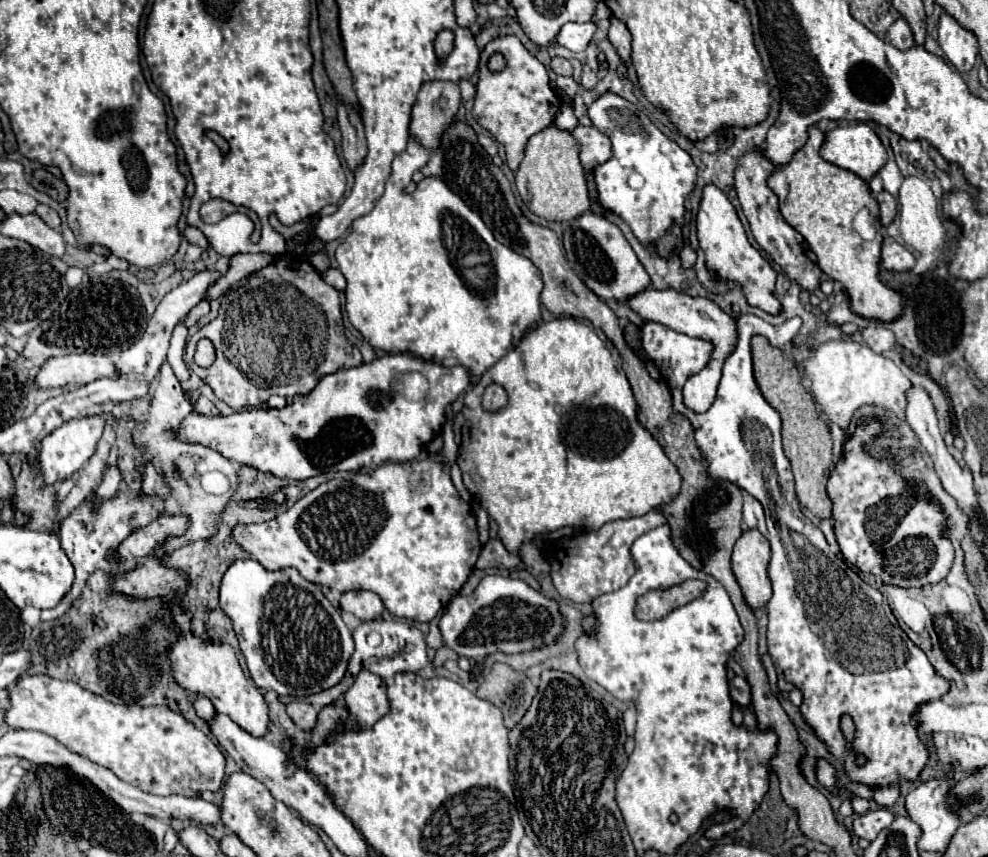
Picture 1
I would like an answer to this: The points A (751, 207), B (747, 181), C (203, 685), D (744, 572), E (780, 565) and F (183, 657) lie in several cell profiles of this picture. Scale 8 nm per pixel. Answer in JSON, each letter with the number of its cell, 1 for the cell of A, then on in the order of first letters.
{"A":1,"B":1,"C":2,"D":3,"E":4,"F":2}

